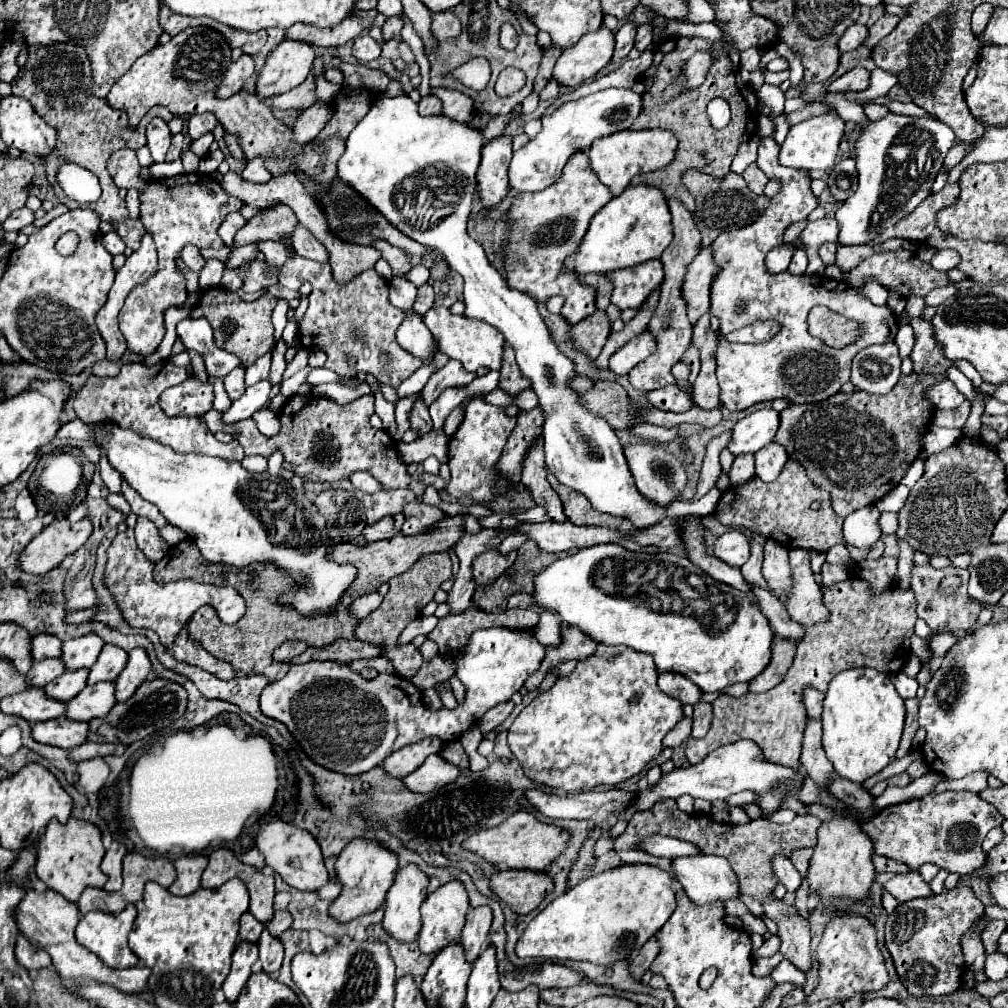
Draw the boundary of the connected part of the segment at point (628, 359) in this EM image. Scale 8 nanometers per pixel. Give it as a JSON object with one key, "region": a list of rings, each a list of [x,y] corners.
{"region":[[[644,329],[640,335],[630,339],[624,347],[620,347],[610,357],[610,369],[618,375],[626,375],[634,365],[644,361],[648,355],[652,355],[656,351],[656,347],[658,347],[658,343],[656,343],[654,335],[648,329]]]}

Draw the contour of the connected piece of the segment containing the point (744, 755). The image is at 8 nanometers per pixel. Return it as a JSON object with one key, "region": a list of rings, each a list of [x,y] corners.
{"region":[[[740,739],[736,743],[728,743],[728,745],[718,747],[704,761],[700,761],[696,765],[678,767],[672,773],[662,775],[662,781],[656,787],[640,791],[632,805],[636,807],[636,811],[644,811],[646,807],[652,807],[654,803],[658,803],[662,799],[668,799],[668,797],[676,799],[676,797],[686,795],[686,793],[692,797],[706,799],[706,801],[716,801],[716,799],[726,801],[734,793],[752,791],[756,795],[754,803],[760,807],[760,813],[764,817],[770,817],[782,809],[782,801],[788,795],[794,795],[800,801],[798,793],[802,789],[804,779],[806,779],[806,775],[802,769],[794,769],[788,765],[766,761],[762,749],[754,741]]]}

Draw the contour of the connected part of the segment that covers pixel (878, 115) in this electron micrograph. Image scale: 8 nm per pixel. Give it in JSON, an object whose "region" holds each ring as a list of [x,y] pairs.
{"region":[[[868,103],[864,106],[864,113],[870,121],[876,121],[885,117],[889,109],[883,105]]]}

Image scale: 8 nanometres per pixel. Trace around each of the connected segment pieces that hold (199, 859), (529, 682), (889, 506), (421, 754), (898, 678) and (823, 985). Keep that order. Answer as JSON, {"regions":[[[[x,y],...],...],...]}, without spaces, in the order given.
{"regions":[[[[198,853],[198,855],[186,855],[178,857],[174,861],[176,867],[176,879],[168,887],[170,893],[174,895],[188,895],[200,887],[200,875],[208,865],[208,857]]],[[[564,625],[560,635],[562,635],[562,637],[560,637],[560,645],[548,645],[548,647],[546,647],[546,657],[544,657],[544,661],[540,663],[540,669],[534,671],[534,673],[526,679],[524,687],[526,687],[528,691],[538,689],[540,683],[542,683],[542,679],[544,679],[544,675],[546,675],[552,667],[556,667],[556,665],[560,665],[560,663],[564,663],[564,661],[570,661],[570,659],[580,659],[580,661],[582,661],[582,659],[586,659],[588,655],[592,655],[592,653],[596,651],[594,639],[590,639],[590,635],[586,635],[584,631],[580,631],[580,629],[574,627],[574,625]]],[[[898,485],[898,487],[894,487],[894,491],[890,491],[890,495],[884,495],[884,497],[876,503],[876,507],[878,507],[880,511],[898,511],[898,509],[906,503],[906,497],[910,495],[908,491],[910,491],[910,489],[908,489],[906,485]]],[[[424,737],[418,743],[410,743],[398,751],[394,751],[382,765],[384,765],[386,773],[390,773],[394,777],[406,777],[414,769],[418,769],[428,755],[440,753],[442,745],[444,745],[444,741],[438,737]]],[[[900,671],[898,675],[892,675],[892,683],[894,683],[894,687],[902,699],[914,699],[916,697],[918,681],[912,677],[906,677],[904,671]]],[[[832,913],[830,923],[824,929],[822,941],[816,949],[818,955],[818,985],[804,999],[808,1005],[822,999],[846,999],[858,991],[878,991],[888,983],[888,973],[884,967],[884,957],[878,949],[876,927],[872,921],[858,913]]]]}

